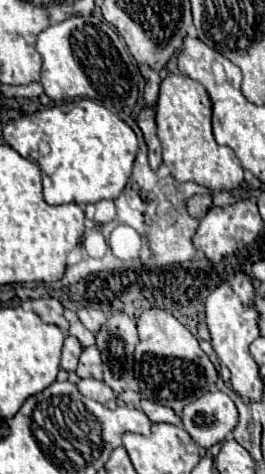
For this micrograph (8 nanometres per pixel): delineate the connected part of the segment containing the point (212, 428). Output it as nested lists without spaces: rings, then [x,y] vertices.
[[[208,391],[184,407],[182,425],[200,447],[208,449],[238,425],[238,409],[224,391]]]

